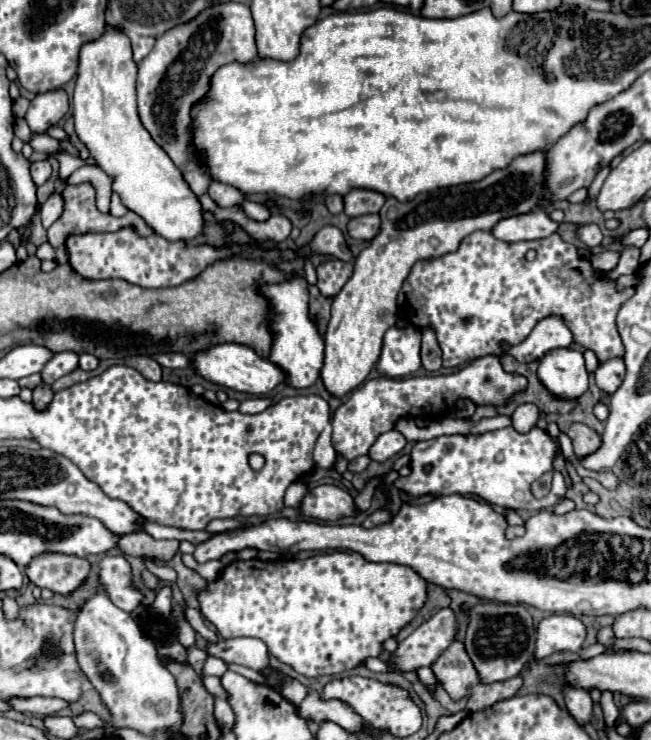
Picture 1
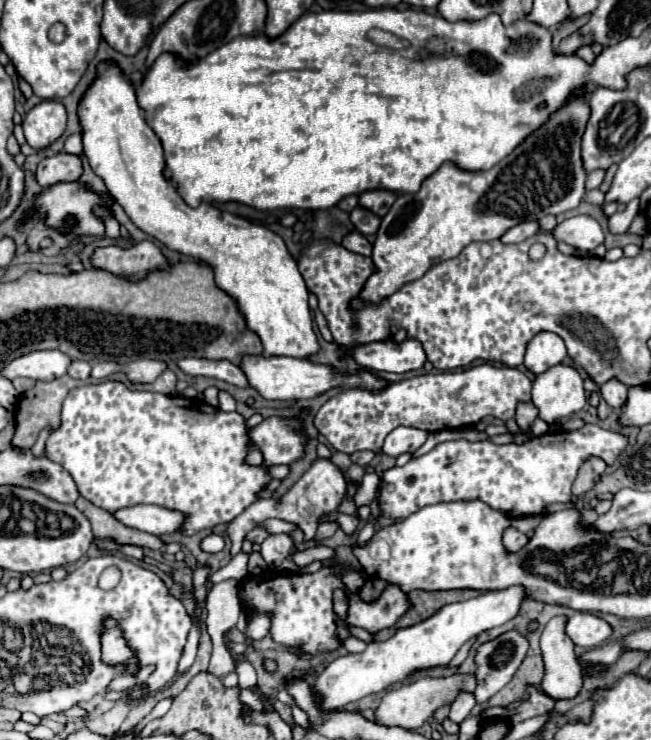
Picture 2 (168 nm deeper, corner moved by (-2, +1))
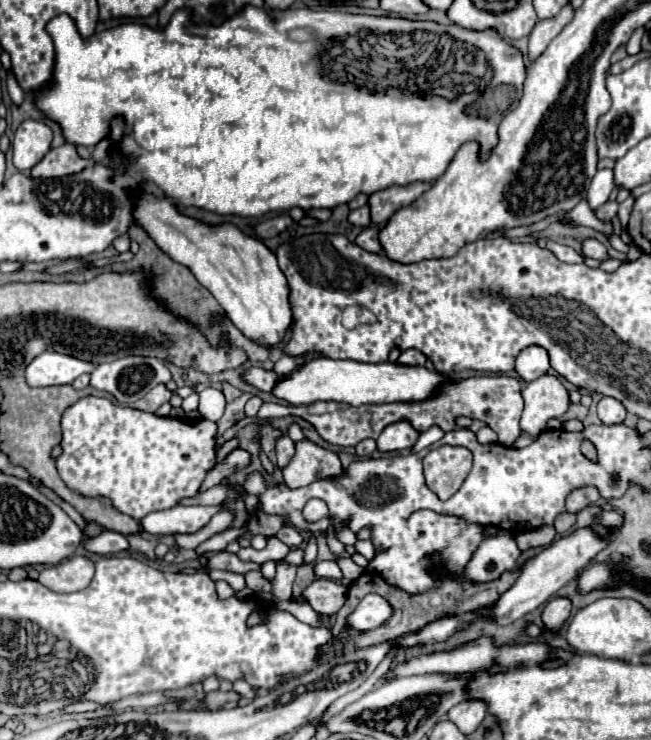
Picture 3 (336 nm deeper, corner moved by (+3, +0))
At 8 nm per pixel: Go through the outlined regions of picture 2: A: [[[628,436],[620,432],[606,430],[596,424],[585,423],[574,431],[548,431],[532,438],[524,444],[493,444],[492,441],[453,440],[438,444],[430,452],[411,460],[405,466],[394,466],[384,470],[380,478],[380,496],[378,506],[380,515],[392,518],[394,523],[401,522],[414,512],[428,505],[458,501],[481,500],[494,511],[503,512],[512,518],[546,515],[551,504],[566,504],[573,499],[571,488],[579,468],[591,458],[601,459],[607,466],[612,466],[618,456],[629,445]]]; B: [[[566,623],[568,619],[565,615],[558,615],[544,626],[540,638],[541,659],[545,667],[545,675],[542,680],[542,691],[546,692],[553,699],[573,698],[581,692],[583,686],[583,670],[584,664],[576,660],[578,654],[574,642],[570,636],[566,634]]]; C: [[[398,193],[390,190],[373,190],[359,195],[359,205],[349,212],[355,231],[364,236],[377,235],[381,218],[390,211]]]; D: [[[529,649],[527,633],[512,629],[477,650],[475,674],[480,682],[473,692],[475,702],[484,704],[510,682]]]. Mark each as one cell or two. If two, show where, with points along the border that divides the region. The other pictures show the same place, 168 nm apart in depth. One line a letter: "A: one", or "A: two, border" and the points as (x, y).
A: one
B: one
C: two, border (358, 205), (366, 207), (380, 219)
D: one

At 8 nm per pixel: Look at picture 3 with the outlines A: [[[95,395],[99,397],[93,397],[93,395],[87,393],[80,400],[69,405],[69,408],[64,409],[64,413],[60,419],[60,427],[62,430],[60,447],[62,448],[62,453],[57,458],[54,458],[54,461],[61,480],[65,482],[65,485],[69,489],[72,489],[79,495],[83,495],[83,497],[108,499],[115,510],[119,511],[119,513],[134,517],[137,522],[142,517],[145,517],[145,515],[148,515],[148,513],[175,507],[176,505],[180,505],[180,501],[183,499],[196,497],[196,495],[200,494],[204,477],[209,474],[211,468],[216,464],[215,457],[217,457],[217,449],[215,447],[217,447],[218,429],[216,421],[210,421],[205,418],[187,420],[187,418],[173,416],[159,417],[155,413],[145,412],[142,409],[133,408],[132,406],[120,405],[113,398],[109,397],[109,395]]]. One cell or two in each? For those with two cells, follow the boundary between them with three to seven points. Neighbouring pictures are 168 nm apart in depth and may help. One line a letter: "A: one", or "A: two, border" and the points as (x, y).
A: one

